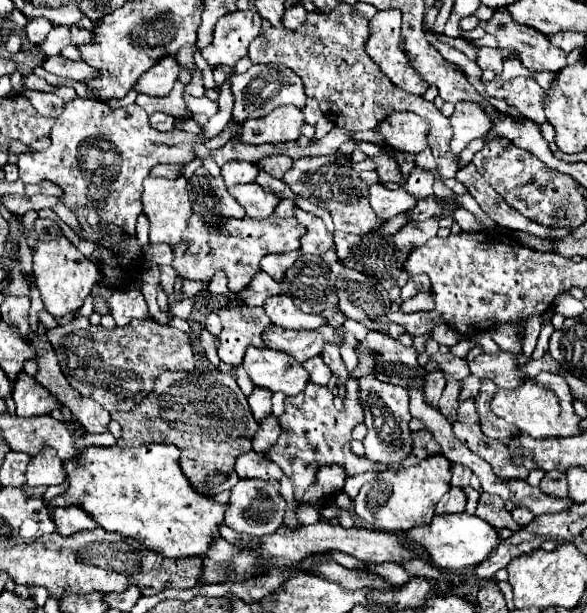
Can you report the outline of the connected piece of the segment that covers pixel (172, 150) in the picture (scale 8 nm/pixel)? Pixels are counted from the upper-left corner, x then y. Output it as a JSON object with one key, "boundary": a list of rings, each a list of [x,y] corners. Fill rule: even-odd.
{"boundary":[[[76,97],[68,103],[64,103],[62,113],[58,115],[52,133],[50,133],[52,145],[46,151],[40,153],[24,153],[20,155],[18,169],[20,169],[20,179],[24,183],[40,183],[40,181],[52,181],[62,189],[62,203],[76,215],[80,229],[74,231],[82,241],[92,241],[96,243],[96,251],[88,257],[88,261],[96,263],[100,269],[100,279],[96,281],[98,287],[114,287],[114,261],[124,259],[128,265],[136,265],[142,247],[136,241],[136,219],[142,213],[141,195],[143,191],[144,177],[150,173],[150,169],[158,163],[188,163],[196,159],[196,155],[190,149],[190,143],[204,143],[202,135],[192,135],[180,129],[174,129],[170,133],[160,133],[148,123],[146,111],[142,111],[140,105],[132,103],[120,109],[112,109],[104,101],[96,99],[82,99]],[[112,223],[120,227],[124,237],[120,241],[104,241],[100,225]],[[102,269],[108,269],[108,273],[102,273]]]}

